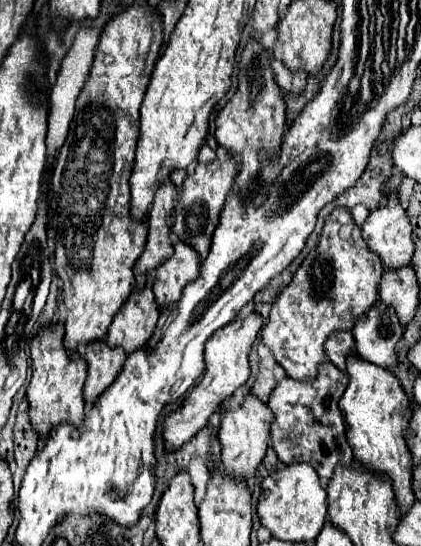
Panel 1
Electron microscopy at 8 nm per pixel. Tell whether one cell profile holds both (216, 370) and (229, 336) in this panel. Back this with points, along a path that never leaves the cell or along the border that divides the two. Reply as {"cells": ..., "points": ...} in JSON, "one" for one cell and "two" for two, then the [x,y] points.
{"cells":"one","points":[[220,353]]}

